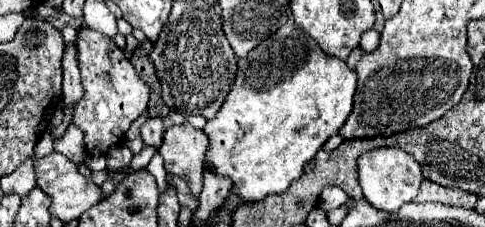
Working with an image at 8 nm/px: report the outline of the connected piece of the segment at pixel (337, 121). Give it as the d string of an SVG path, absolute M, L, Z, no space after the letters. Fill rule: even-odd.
M289 18L289 22L271 36L269 46L257 46L245 58L239 58L235 86L217 118L209 120L203 128L211 142L205 164L217 174L229 176L243 202L257 202L269 194L285 192L303 174L305 164L323 148L323 144L339 134L339 128L353 108L353 96L357 90L355 70L343 60L327 56L315 40L293 36L295 28L295 22Z

